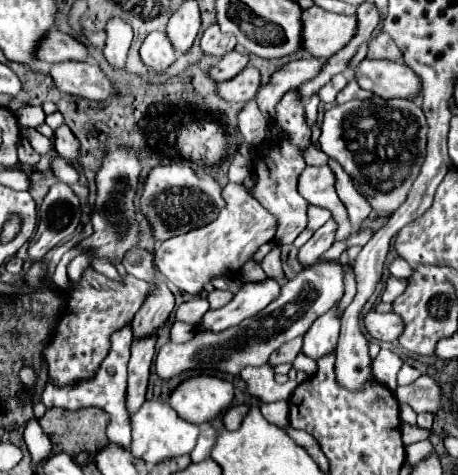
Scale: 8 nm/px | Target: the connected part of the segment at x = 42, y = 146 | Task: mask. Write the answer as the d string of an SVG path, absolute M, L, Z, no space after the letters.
M24 129L28 133L28 139L30 139L30 145L40 153L40 155L48 155L52 151L52 141L44 135L40 135L36 129Z

